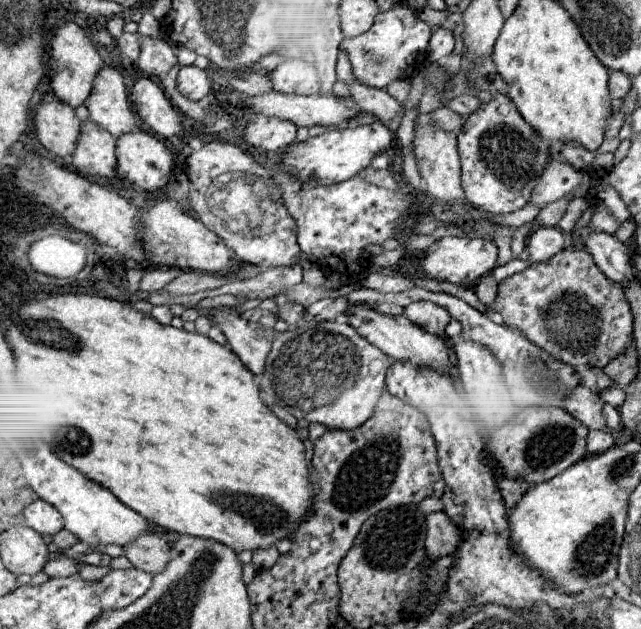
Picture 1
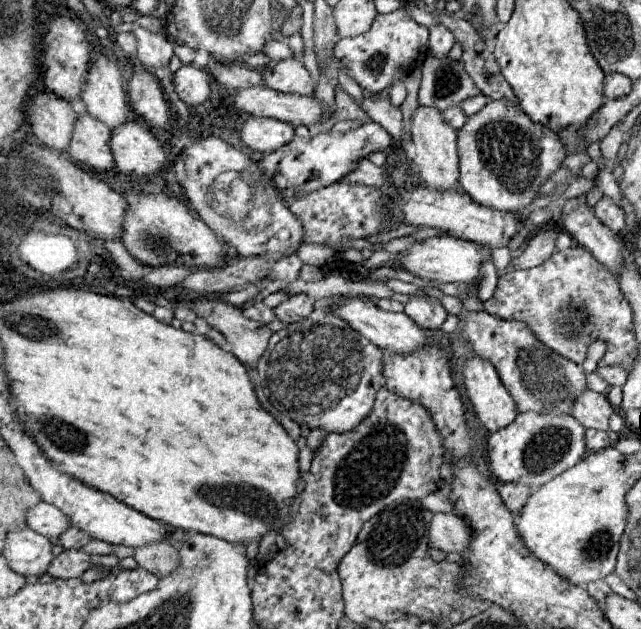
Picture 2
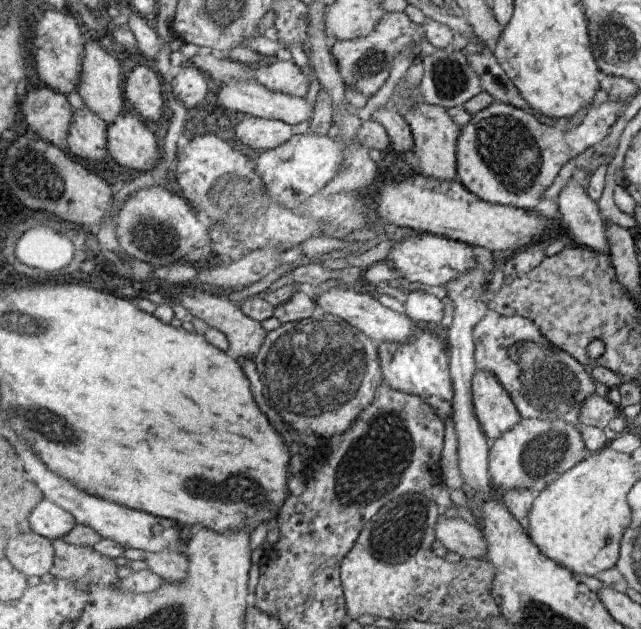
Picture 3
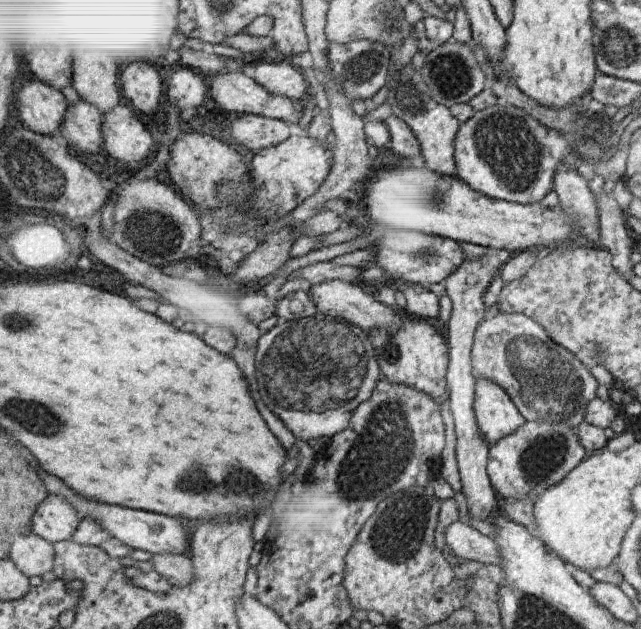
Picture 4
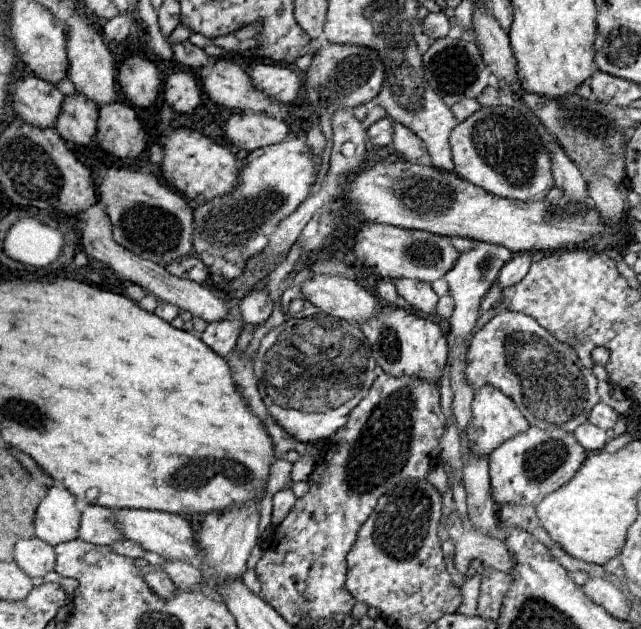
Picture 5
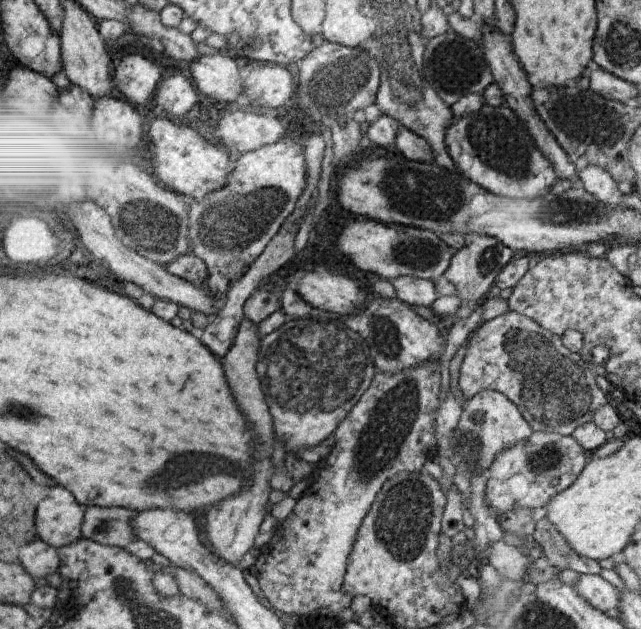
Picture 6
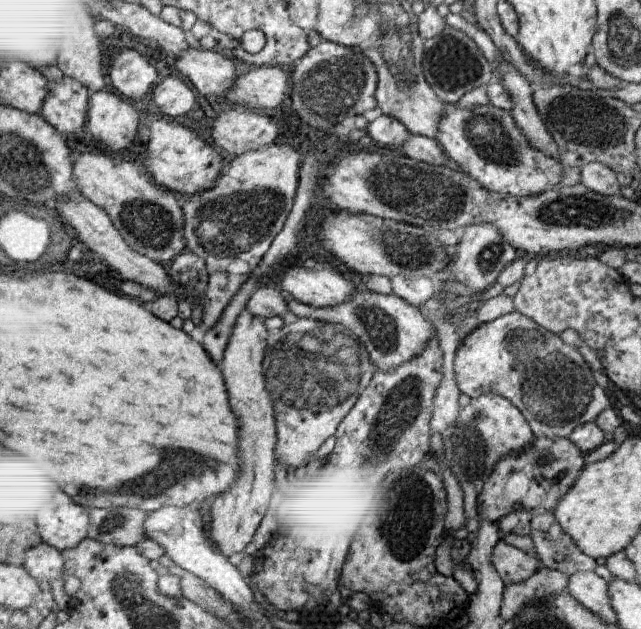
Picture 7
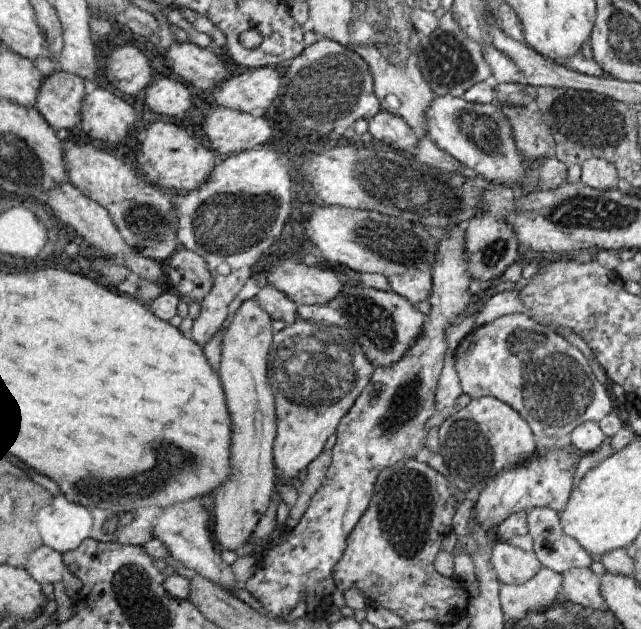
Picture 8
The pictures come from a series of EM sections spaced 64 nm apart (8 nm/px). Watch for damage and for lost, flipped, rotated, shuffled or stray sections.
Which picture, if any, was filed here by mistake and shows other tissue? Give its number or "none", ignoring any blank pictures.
none

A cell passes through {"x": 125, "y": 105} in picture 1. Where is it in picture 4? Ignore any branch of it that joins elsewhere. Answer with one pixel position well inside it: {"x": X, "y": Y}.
{"x": 96, "y": 74}

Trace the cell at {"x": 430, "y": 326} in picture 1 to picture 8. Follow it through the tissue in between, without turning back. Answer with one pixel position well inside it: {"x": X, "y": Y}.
{"x": 417, "y": 286}

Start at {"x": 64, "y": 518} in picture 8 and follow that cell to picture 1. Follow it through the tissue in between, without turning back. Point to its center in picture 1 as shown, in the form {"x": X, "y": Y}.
{"x": 42, "y": 517}

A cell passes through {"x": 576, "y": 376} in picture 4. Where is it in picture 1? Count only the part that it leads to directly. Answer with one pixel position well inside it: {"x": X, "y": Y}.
{"x": 536, "y": 379}

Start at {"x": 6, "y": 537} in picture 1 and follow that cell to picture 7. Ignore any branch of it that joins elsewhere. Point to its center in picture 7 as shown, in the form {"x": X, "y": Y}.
{"x": 44, "y": 562}

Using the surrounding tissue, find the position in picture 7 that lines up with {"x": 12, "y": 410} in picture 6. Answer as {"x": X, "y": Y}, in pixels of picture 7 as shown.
{"x": 12, "y": 410}

